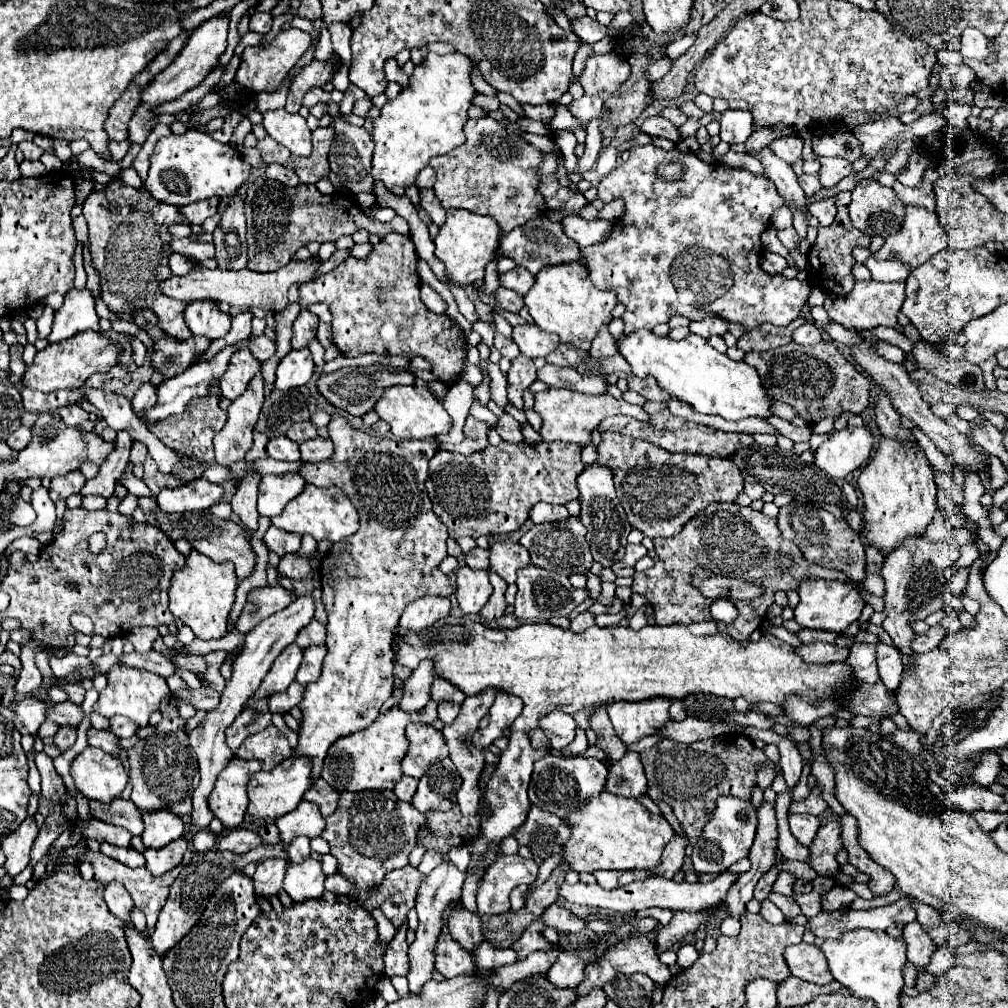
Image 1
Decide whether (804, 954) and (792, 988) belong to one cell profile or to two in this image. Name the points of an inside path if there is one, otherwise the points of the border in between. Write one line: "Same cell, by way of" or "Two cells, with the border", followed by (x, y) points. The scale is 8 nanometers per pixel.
Two cells, with the border (791, 976), (798, 977), (803, 981), (816, 983), (820, 986), (826, 985), (827, 983), (830, 983), (833, 980)

